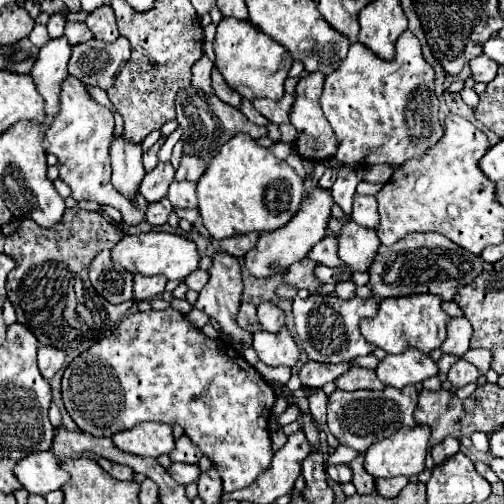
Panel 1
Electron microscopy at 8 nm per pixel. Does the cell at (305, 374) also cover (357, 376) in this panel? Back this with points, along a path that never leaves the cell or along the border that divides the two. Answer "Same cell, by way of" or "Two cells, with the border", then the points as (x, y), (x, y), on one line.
Two cells, with the border (335, 382), (338, 378), (340, 378), (340, 376), (342, 376), (342, 374), (344, 374), (344, 372), (348, 371), (348, 368), (350, 368), (352, 362)

